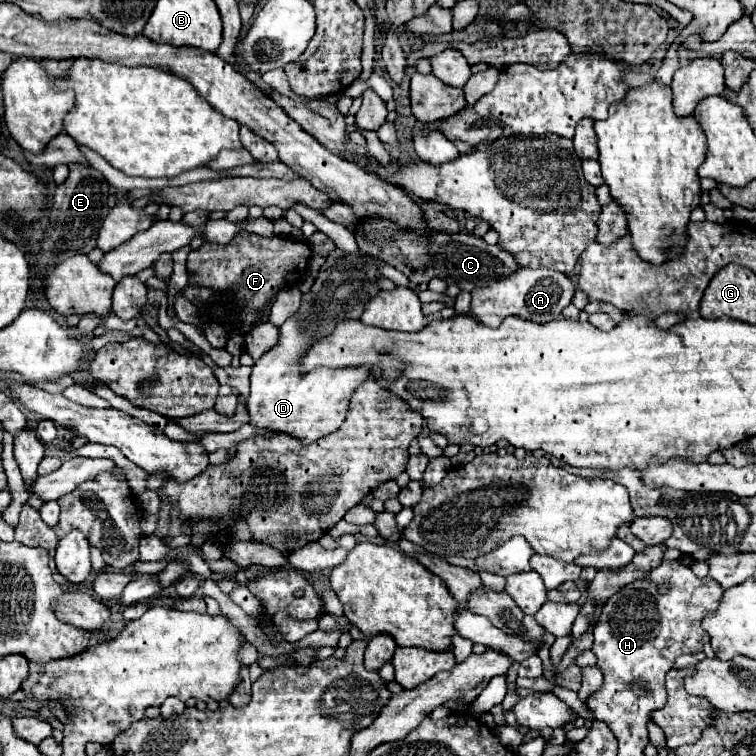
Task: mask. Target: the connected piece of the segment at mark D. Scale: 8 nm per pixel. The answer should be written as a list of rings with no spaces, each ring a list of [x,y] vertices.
[[[333,249],[325,257],[321,275],[315,279],[311,291],[301,297],[299,311],[279,327],[279,343],[253,365],[251,395],[247,399],[253,425],[299,437],[305,443],[313,443],[341,427],[349,409],[349,399],[369,377],[369,367],[315,367],[311,373],[301,373],[303,359],[309,347],[317,339],[331,335],[339,321],[361,317],[365,303],[381,291],[379,279],[381,269],[377,267],[377,257],[365,253],[347,255],[341,249]]]

